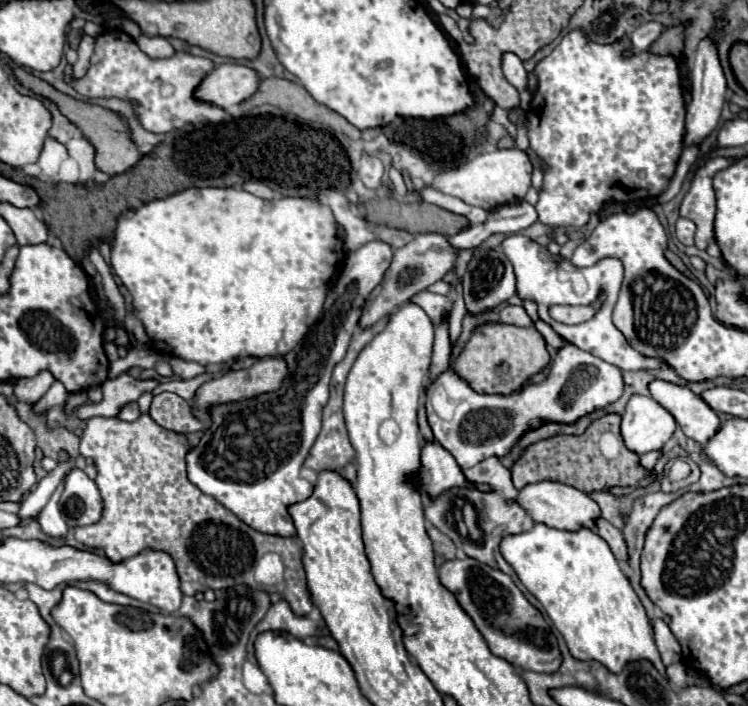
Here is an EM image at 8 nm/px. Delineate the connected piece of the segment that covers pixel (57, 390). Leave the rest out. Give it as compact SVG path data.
M53 382L51 388L45 392L45 396L39 398L39 402L35 402L31 410L33 410L33 414L41 416L47 410L51 410L55 404L63 404L67 400L67 396L69 396L69 392L65 390L65 386L61 382Z

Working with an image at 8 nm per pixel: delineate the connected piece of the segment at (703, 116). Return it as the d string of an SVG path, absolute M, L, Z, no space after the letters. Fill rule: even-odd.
M715 34L715 38L707 38L699 44L697 54L695 54L695 66L691 72L691 104L687 106L687 118L685 118L685 134L683 134L683 148L689 146L699 146L719 124L719 116L721 116L721 108L725 102L725 92L727 92L727 84L725 84L725 76L717 58L717 48L715 48L715 40L719 38L719 34Z

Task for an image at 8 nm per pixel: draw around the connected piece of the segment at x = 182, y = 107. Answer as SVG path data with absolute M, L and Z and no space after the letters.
M109 30L95 38L95 52L91 56L91 68L83 80L71 80L71 66L65 68L67 82L87 98L131 98L137 102L135 112L139 114L145 130L163 134L185 124L203 124L203 122L223 122L229 114L205 102L193 100L193 90L201 82L201 78L215 64L207 58L197 58L185 52L177 52L165 60L149 58L135 40L123 30Z

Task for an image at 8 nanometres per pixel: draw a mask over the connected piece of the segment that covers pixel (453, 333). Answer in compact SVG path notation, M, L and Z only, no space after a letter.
M455 286L455 310L449 316L449 338L451 342L457 342L461 336L461 322L465 318L467 310L463 304L463 296L461 296L461 286Z

